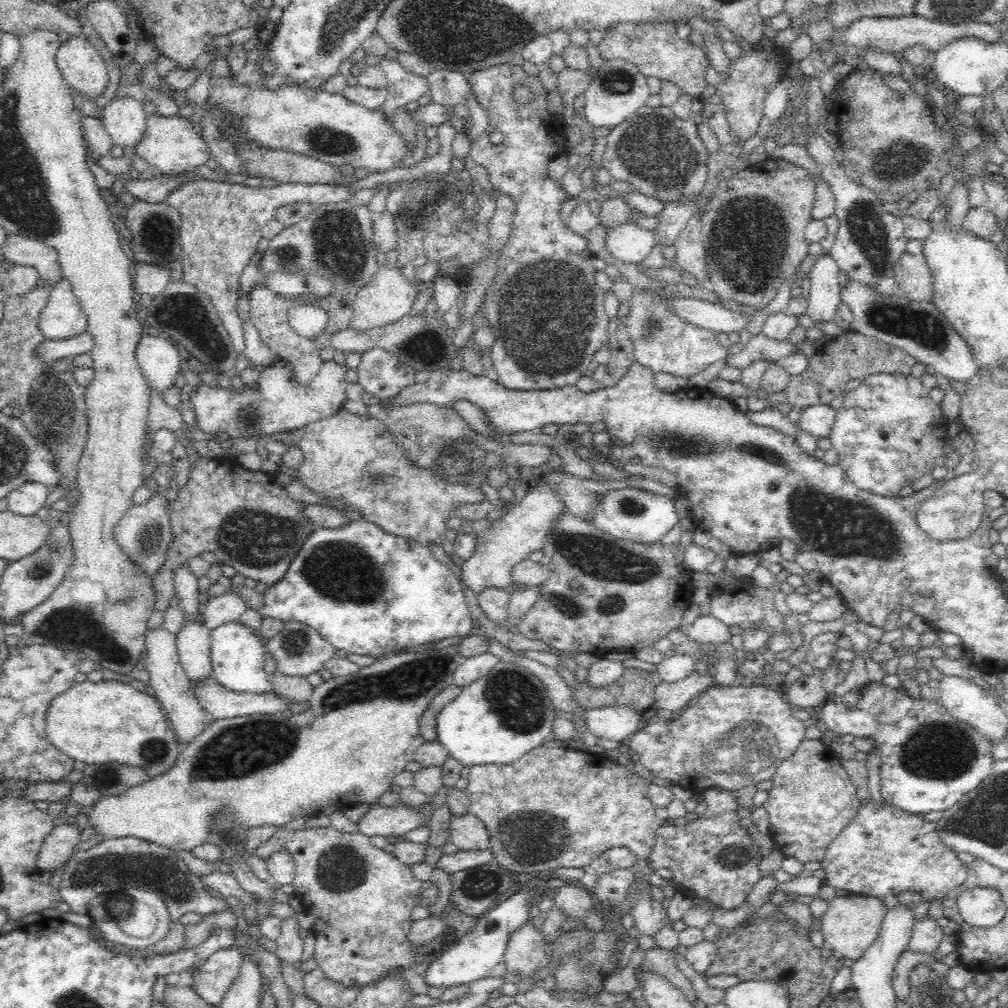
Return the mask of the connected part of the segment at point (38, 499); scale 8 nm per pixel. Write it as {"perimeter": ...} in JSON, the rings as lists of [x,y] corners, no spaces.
{"perimeter":[[[27,482],[8,494],[7,509],[17,515],[36,514],[45,506],[53,488],[39,482]]]}

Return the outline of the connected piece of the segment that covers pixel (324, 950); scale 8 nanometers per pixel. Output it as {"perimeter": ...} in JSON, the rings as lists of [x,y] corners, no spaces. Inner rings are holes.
{"perimeter":[[[332,826],[329,828],[304,828],[300,831],[288,830],[288,828],[278,827],[278,830],[274,836],[270,838],[265,844],[262,844],[260,848],[257,848],[254,852],[258,859],[268,860],[274,852],[278,850],[285,850],[294,861],[295,872],[293,878],[292,888],[294,889],[294,903],[297,907],[308,914],[314,916],[313,925],[311,929],[314,932],[315,943],[315,956],[317,966],[322,970],[322,973],[327,978],[334,980],[340,984],[343,984],[346,988],[352,988],[356,985],[370,984],[371,982],[381,979],[386,976],[391,970],[408,970],[413,968],[415,964],[416,953],[420,950],[420,946],[415,946],[414,943],[410,943],[411,924],[413,923],[411,914],[412,908],[416,905],[416,898],[419,898],[421,888],[421,881],[414,878],[411,867],[406,866],[403,862],[400,862],[392,853],[387,852],[384,848],[378,849],[372,846],[370,838],[366,837],[358,832],[346,833],[340,832],[334,829]]]}

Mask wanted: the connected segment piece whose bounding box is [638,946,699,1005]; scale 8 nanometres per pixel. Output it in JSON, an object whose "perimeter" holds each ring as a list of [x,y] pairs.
{"perimeter":[[[659,946],[656,949],[644,951],[645,957],[638,970],[642,970],[642,973],[658,972],[662,974],[672,982],[673,986],[678,987],[689,1002],[694,1005],[694,1002],[699,998],[696,996],[696,991],[694,991],[692,984],[680,973],[675,961],[675,952]]]}

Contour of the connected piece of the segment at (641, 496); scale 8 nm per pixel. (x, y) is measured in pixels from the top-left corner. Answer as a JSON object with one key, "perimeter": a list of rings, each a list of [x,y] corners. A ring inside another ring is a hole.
{"perimeter":[[[627,487],[623,490],[610,490],[594,503],[589,522],[614,538],[628,539],[630,542],[658,543],[662,536],[670,532],[679,518],[674,508],[675,502],[646,490]]]}

